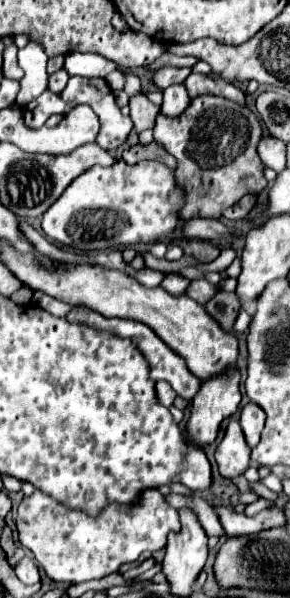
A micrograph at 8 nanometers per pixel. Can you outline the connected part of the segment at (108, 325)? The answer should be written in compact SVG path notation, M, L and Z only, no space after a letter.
M79 305L79 307L71 307L71 311L67 313L67 319L71 319L73 323L85 323L85 325L89 325L89 327L93 327L93 329L109 331L109 333L113 333L115 337L123 337L123 339L135 341L137 349L143 353L143 357L145 357L147 363L149 363L149 369L151 369L149 377L151 377L153 381L167 381L179 397L191 401L191 399L195 397L197 389L201 389L201 381L187 369L185 361L183 361L175 351L171 351L171 349L155 335L155 331L149 329L147 325L137 323L137 321L127 321L127 319L107 319L107 317L103 317L101 313L93 313L93 311L89 311L89 309L81 309L81 305Z

